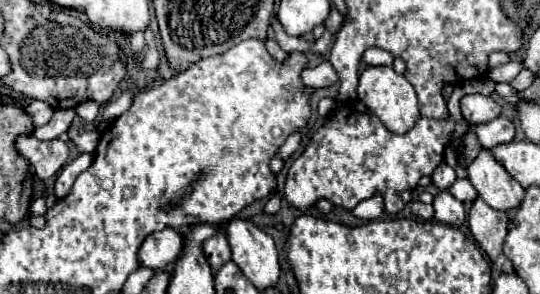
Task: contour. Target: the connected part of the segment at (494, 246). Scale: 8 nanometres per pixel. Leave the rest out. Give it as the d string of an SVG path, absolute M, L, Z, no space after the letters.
M478 197L468 211L468 227L470 227L470 233L474 235L474 239L478 241L478 245L490 257L492 265L500 273L506 273L506 275L514 273L512 263L502 253L502 243L504 243L504 237L508 233L506 213L492 209L488 203L484 203Z

